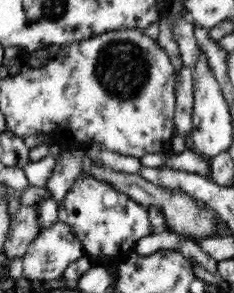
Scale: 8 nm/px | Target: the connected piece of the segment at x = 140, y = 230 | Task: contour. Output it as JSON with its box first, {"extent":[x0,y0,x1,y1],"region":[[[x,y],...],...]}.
{"extent":[58,174,153,266],"region":[[[83,174],[77,177],[77,180],[71,187],[71,191],[58,203],[58,207],[59,221],[67,223],[73,229],[73,232],[81,240],[85,256],[91,259],[94,266],[99,264],[105,265],[110,261],[121,264],[127,256],[133,253],[135,242],[153,232],[153,226],[147,217],[146,207],[131,200],[126,194],[115,190],[107,182],[99,182],[96,178],[91,178]]]}

